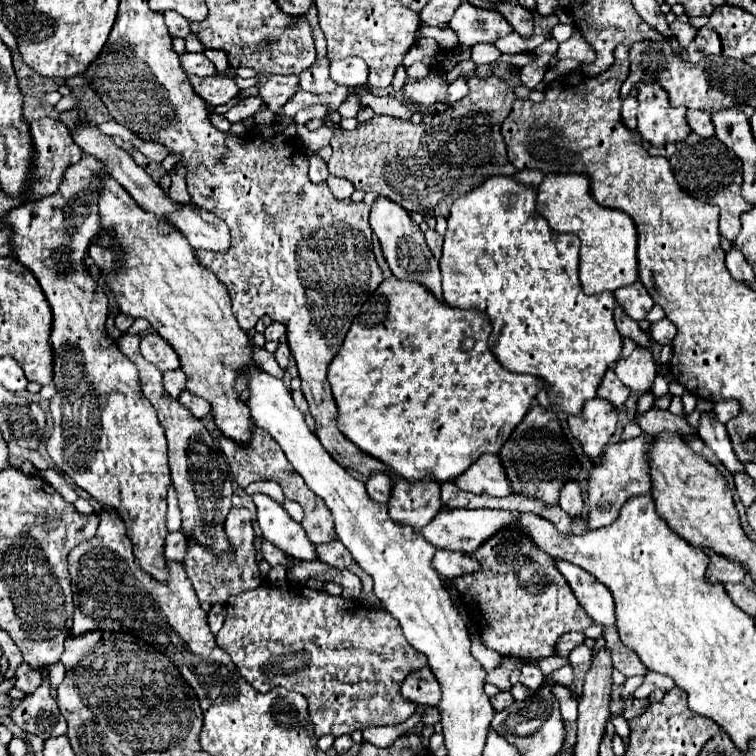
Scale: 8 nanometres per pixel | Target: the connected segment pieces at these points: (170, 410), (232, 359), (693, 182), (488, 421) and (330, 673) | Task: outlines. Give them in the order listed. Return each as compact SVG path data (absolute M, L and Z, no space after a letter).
M123 334L119 340L119 350L137 366L139 370L139 380L141 380L141 390L143 396L153 404L157 410L159 422L165 428L167 444L169 444L169 466L171 466L171 478L173 486L177 492L179 508L181 508L181 532L187 540L193 540L197 544L203 544L209 548L213 554L229 554L231 544L225 534L225 518L231 510L231 496L233 496L233 482L231 482L231 472L229 464L225 458L217 458L219 450L217 444L213 444L213 436L205 428L205 424L195 418L179 400L171 398L165 388L163 388L163 376L161 370L143 360L139 352L139 336L129 336Z
M113 178L103 180L99 212L103 214L101 232L113 228L121 252L117 258L115 250L105 250L91 242L89 256L105 272L121 312L131 318L141 316L149 320L159 336L179 354L181 368L187 374L187 388L211 404L219 432L237 444L249 444L255 420L251 418L249 406L239 400L235 380L243 368L253 364L253 346L231 312L227 288L211 272L199 268L193 248L173 224L161 222L155 214L145 212Z
M695 132L687 136L683 144L677 144L675 154L671 156L671 170L679 182L679 186L691 194L693 198L699 198L703 202L713 202L721 208L719 218L719 232L727 240L735 240L741 230L741 212L749 210L751 204L741 196L741 160L733 150L729 150L723 142L717 138L701 138Z
M387 278L365 300L345 342L327 368L337 402L339 430L363 452L387 464L409 482L433 476L437 482L455 480L483 452L497 454L527 414L543 380L531 374L503 370L487 346L491 322L475 310L457 310L437 302L421 284Z
M295 582L283 586L263 584L251 592L241 592L239 596L231 596L225 608L225 624L215 636L219 648L231 656L239 674L257 692L269 692L275 686L283 686L303 694L309 702L311 720L317 722L317 738L325 734L353 734L355 730L371 726L401 724L417 710L415 704L403 700L401 684L413 670L427 666L427 658L419 656L419 652L407 644L399 622L389 612L367 608L361 602L347 602Z

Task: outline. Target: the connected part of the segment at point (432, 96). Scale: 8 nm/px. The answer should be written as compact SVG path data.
M431 72L431 76L419 82L407 80L403 88L405 88L405 94L421 106L433 106L437 102L443 102L447 94L447 84L435 72Z

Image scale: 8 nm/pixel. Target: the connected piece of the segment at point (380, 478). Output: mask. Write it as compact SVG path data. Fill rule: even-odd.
M377 474L375 478L369 478L365 486L367 486L367 494L375 502L379 502L379 504L387 504L389 502L389 498L391 498L391 486L393 486L393 482L391 482L389 476Z

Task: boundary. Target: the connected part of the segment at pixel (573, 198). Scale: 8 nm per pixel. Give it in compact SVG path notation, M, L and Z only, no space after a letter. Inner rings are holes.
M579 172L551 174L543 176L543 182L537 186L537 204L535 210L547 218L549 226L561 234L577 234L581 240L579 252L579 282L583 292L615 292L621 286L633 284L637 276L637 232L633 220L621 212L611 210L591 196L589 178Z

